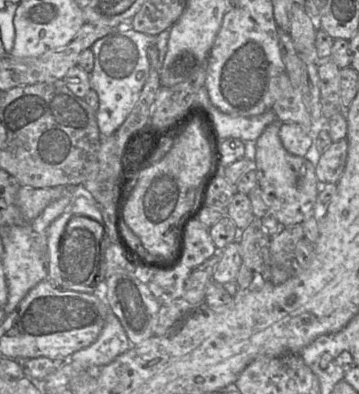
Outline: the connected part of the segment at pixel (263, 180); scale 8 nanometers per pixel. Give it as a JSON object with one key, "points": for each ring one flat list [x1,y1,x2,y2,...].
{"points":[[280,122,269,124,255,140,255,171,257,185,271,214,284,227,301,224,312,216,313,205,322,185,315,175,315,166,305,157,290,154,283,147,280,137]]}

